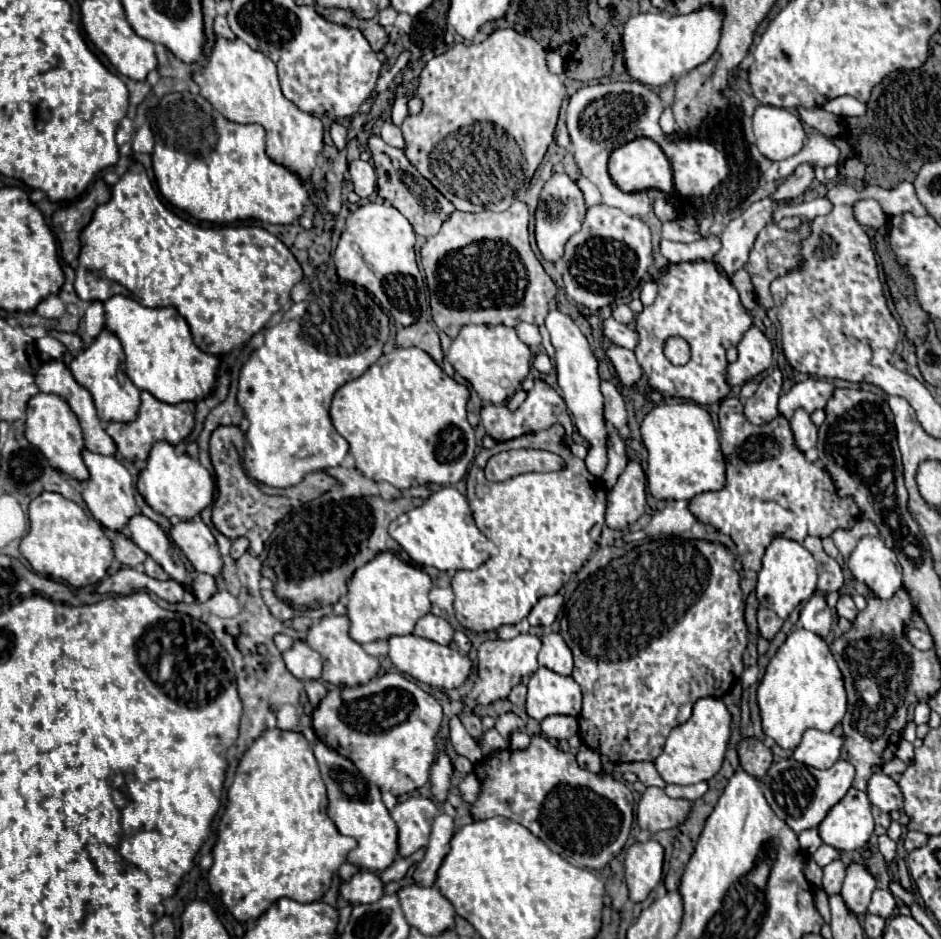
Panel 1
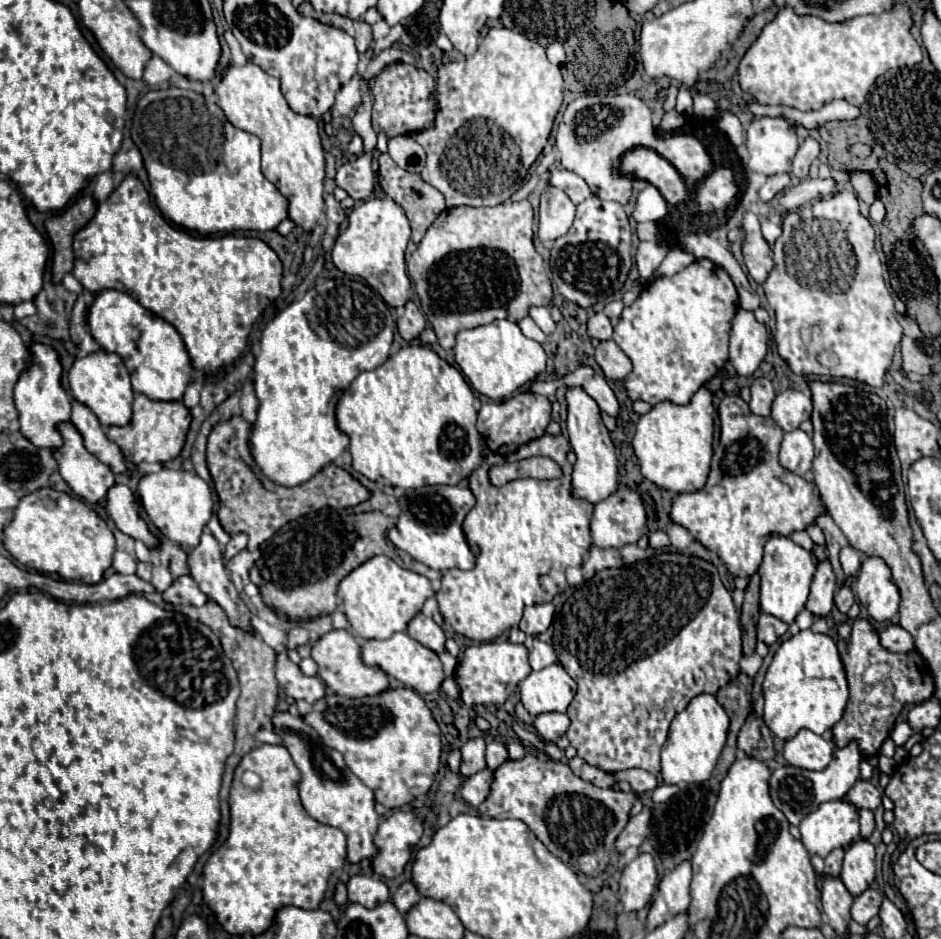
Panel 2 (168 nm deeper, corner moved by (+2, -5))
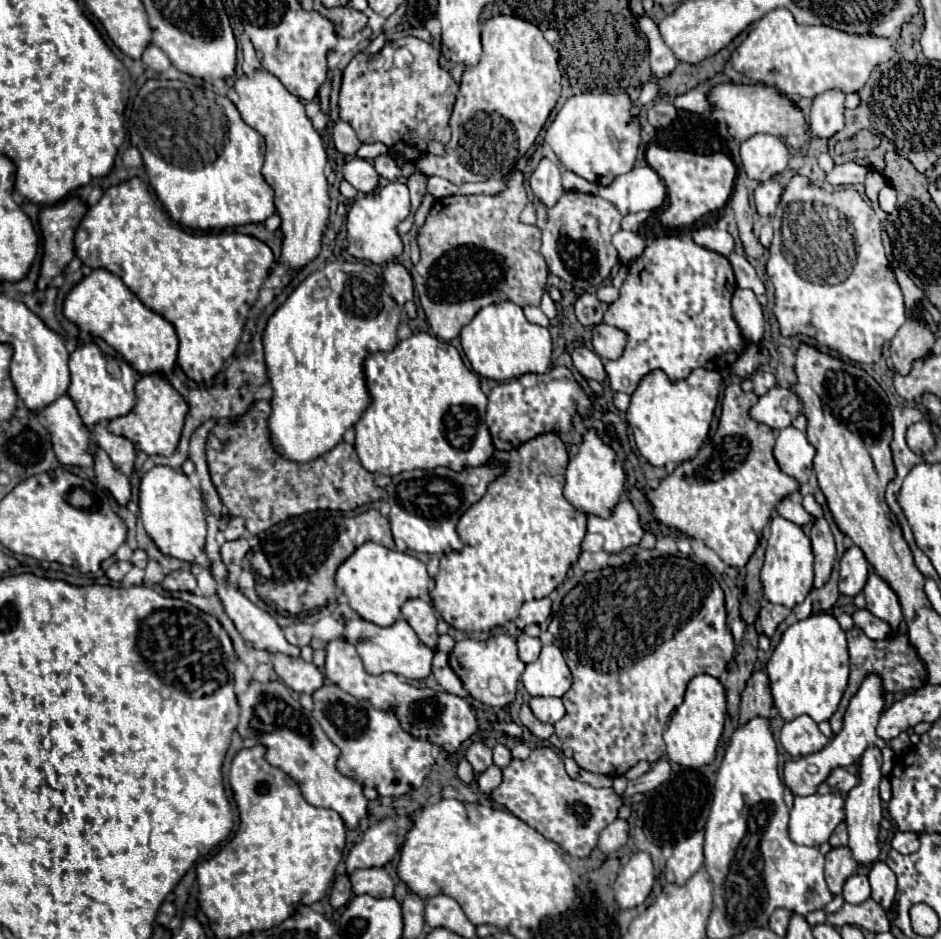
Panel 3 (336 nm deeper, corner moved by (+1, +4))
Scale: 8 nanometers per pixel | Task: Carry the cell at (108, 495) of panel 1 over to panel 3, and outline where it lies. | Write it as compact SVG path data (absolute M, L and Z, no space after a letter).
M67 394L59 396L39 414L45 420L61 464L93 466L93 454L89 450L91 432L85 428L73 400Z

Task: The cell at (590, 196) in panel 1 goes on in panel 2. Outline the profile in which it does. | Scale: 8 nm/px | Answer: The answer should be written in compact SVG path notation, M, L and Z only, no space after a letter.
M550 169L544 175L544 179L546 179L546 183L550 183L550 185L562 189L564 193L568 193L568 197L576 205L582 203L584 199L588 199L592 195L590 189L588 189L588 185L586 185L586 181L580 175L572 173L572 171L566 171L566 169Z

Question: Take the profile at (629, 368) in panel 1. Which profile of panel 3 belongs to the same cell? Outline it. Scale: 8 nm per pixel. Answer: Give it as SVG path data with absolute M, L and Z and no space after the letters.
M605 322L591 328L593 334L593 350L603 360L615 360L623 352L623 346L627 342L627 334L615 326L609 326Z

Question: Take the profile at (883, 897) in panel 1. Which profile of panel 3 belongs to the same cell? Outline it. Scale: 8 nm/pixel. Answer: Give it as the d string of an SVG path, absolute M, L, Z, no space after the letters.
M863 872L853 874L843 884L843 900L849 904L861 904L871 896L871 886L867 882L867 876Z

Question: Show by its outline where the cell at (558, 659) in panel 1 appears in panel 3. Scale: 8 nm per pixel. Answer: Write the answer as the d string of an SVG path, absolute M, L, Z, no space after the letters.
M519 634L517 652L519 652L519 658L525 664L535 662L535 658L539 658L539 650L541 650L541 640L539 638L531 638L527 634Z

